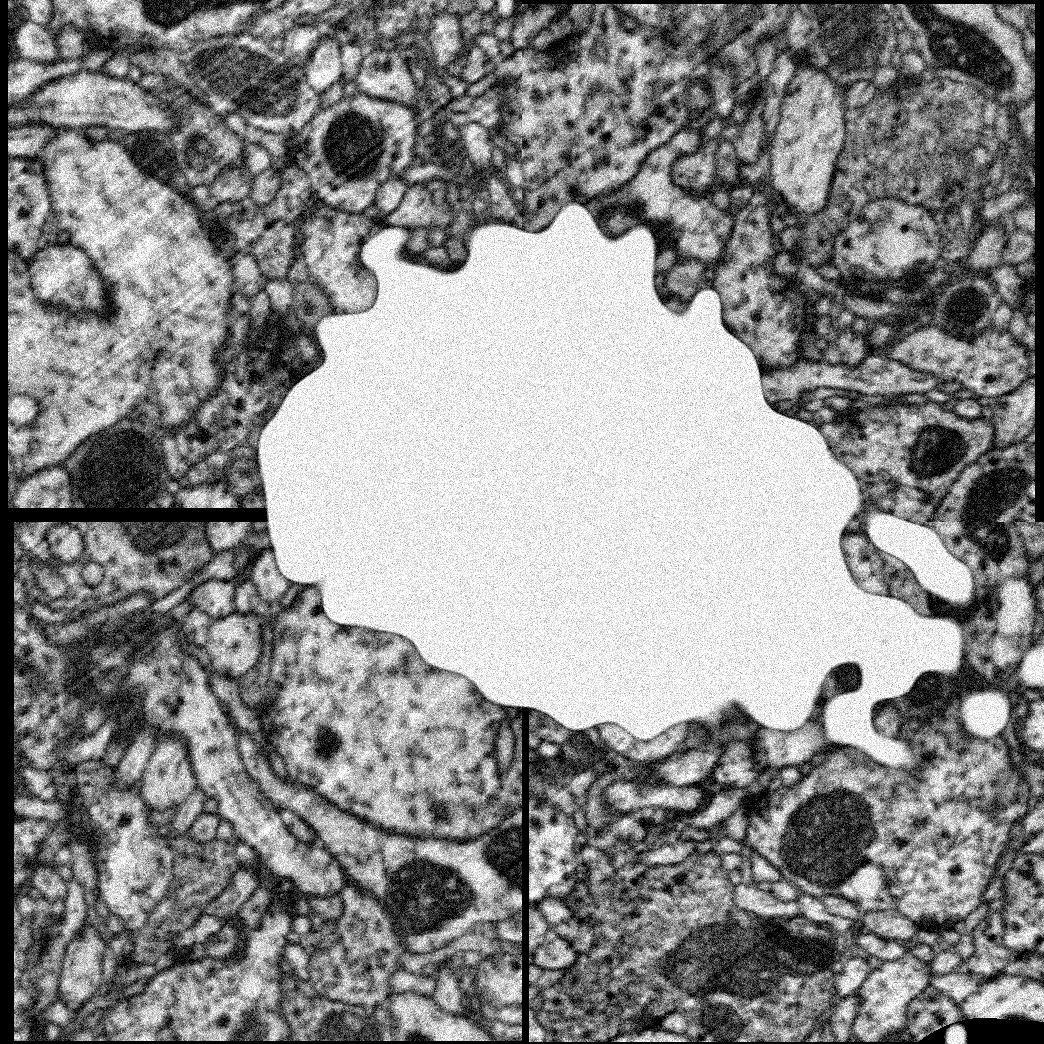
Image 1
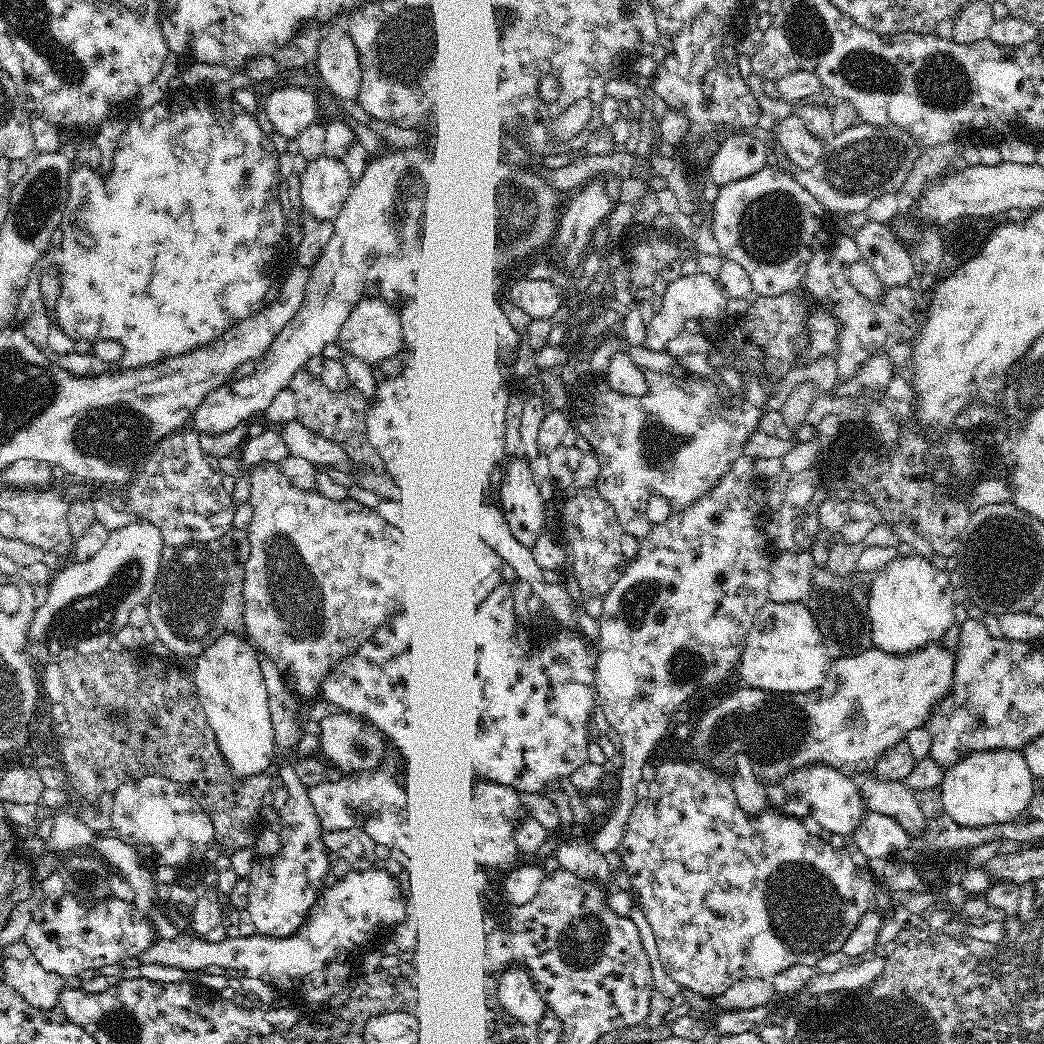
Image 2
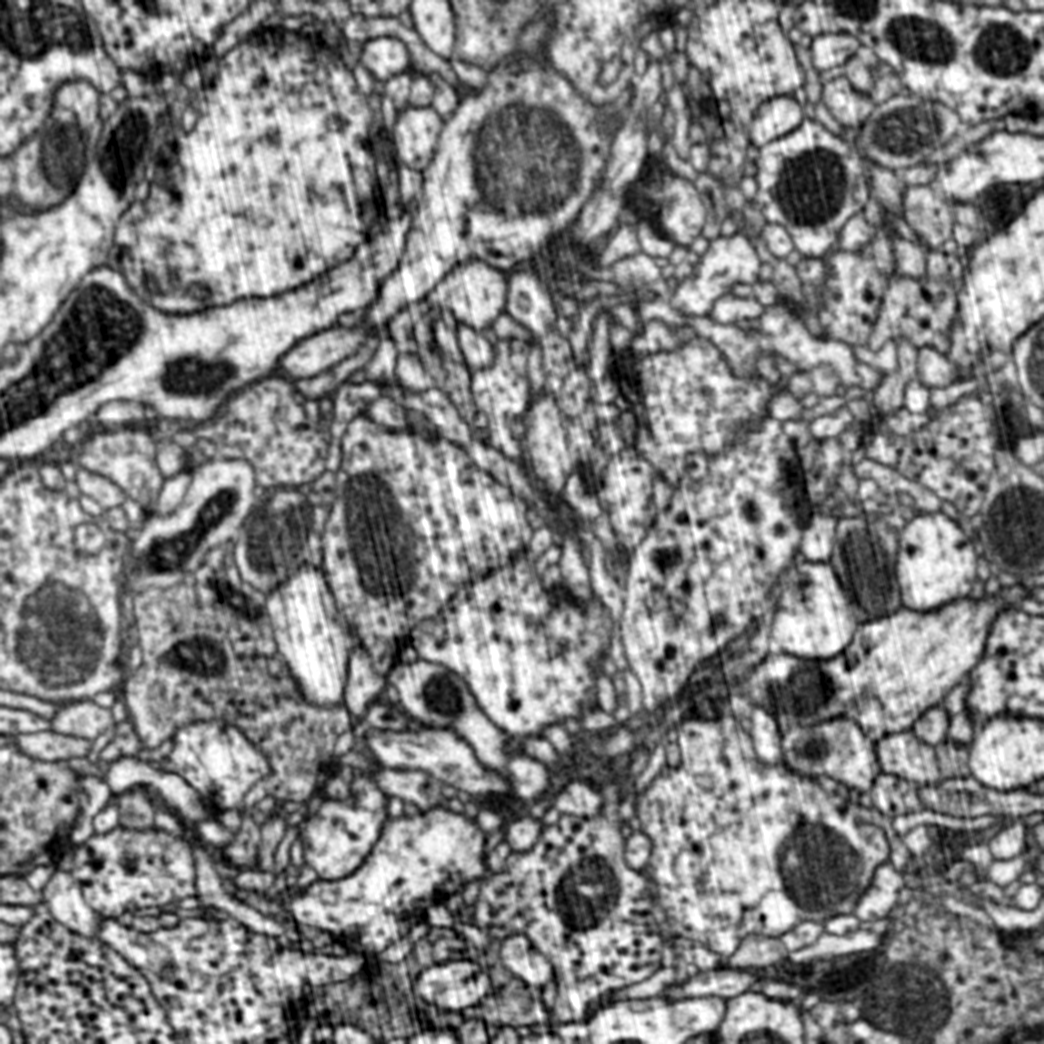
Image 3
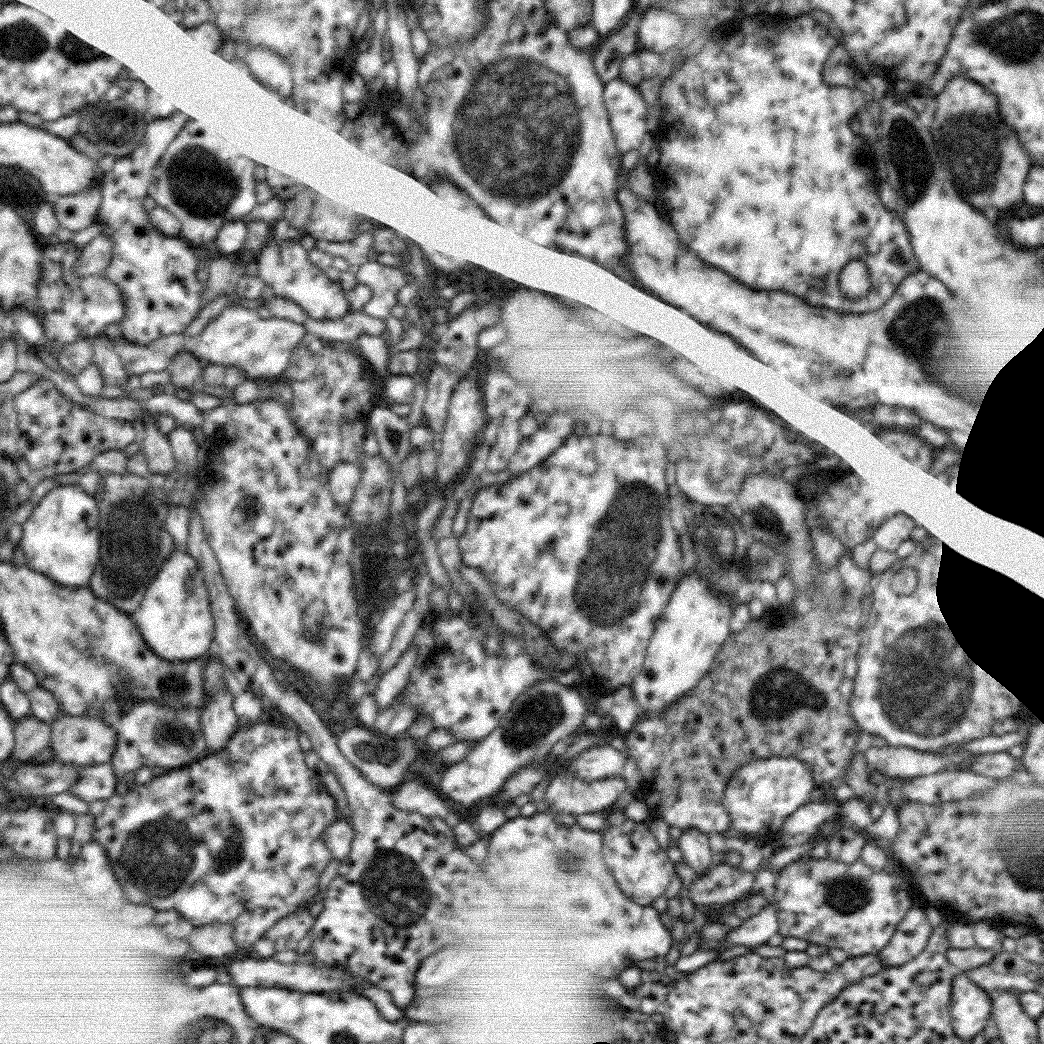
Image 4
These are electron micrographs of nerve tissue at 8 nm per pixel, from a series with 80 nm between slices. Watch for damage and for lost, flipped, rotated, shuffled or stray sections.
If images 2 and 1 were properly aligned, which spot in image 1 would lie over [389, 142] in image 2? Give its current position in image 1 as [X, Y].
[168, 599]

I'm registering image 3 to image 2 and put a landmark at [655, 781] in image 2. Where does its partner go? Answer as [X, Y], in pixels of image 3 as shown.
[674, 738]

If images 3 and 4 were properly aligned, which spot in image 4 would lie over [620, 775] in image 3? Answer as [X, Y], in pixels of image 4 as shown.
[360, 779]

